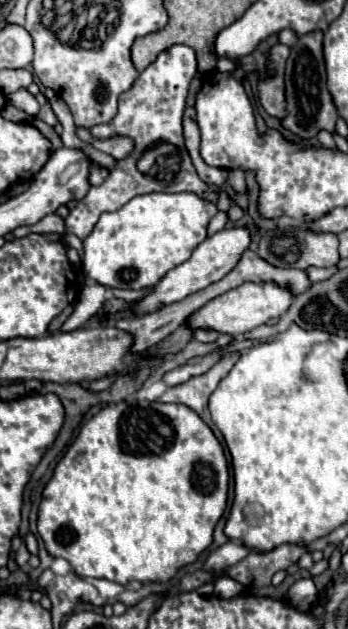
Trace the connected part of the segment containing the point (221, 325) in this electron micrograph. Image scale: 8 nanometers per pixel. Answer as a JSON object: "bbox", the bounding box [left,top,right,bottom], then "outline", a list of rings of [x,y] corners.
{"bbox":[185,283,293,337],"outline":[[[245,283],[245,285],[239,285],[237,289],[223,293],[221,297],[215,297],[213,301],[205,303],[201,309],[193,311],[187,317],[185,325],[191,331],[213,329],[221,335],[235,337],[235,335],[243,335],[243,333],[267,323],[273,317],[281,317],[289,309],[291,303],[293,303],[293,295],[289,289],[281,289],[275,283]]]}

